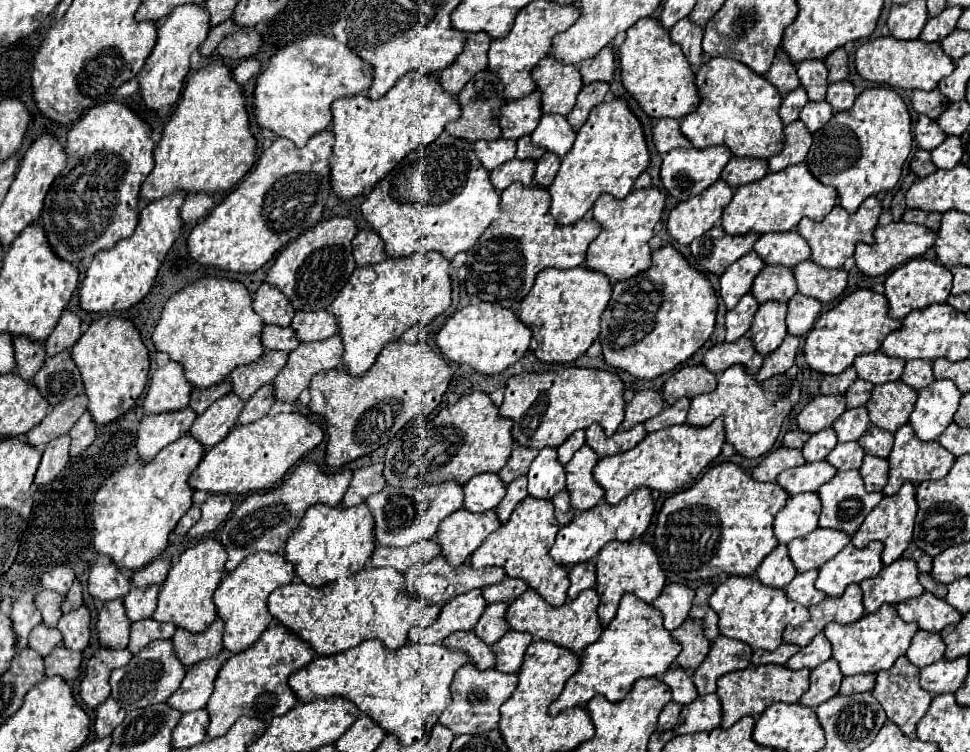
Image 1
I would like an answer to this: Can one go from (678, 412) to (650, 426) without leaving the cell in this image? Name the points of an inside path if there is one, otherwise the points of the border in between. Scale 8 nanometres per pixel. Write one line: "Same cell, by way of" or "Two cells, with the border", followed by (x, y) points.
Same cell, by way of (664, 416)

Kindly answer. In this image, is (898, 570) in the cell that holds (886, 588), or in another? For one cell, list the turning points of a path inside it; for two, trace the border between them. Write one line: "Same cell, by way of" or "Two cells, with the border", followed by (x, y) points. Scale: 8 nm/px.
Same cell, by way of (890, 578)

